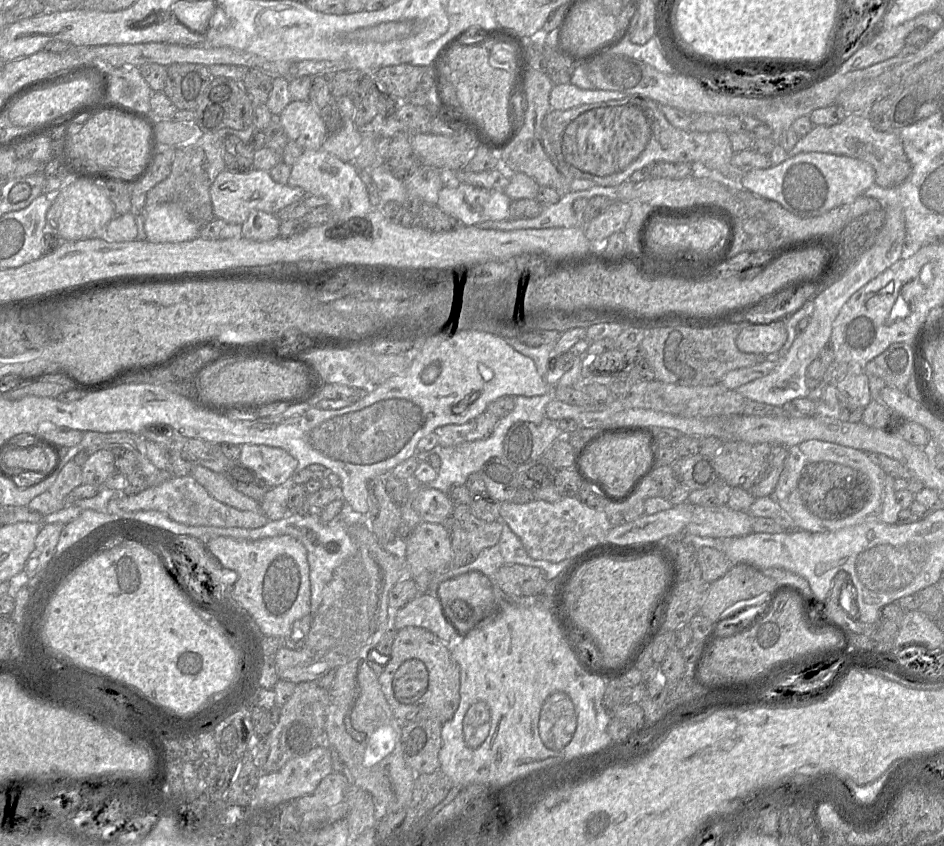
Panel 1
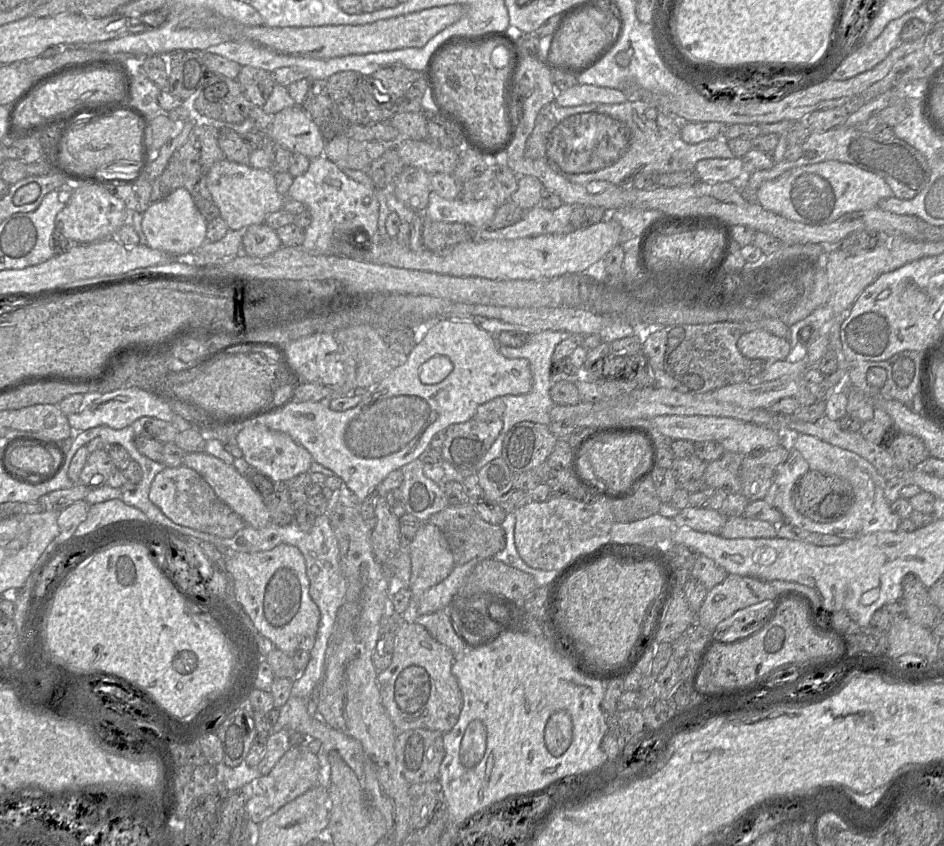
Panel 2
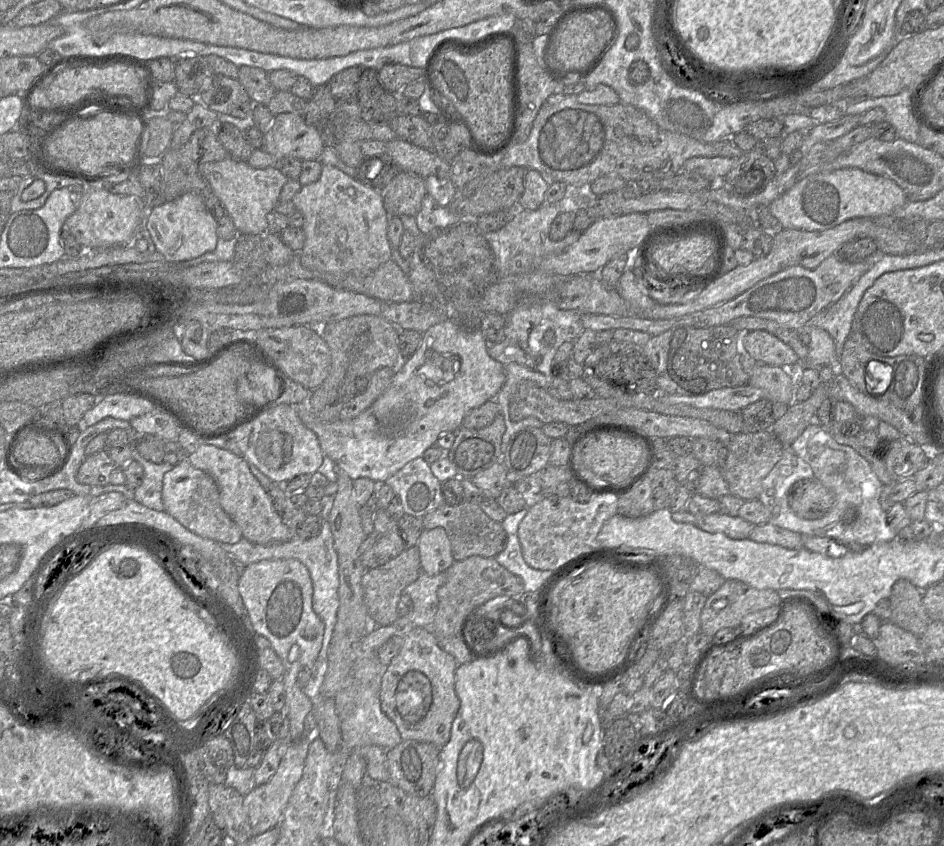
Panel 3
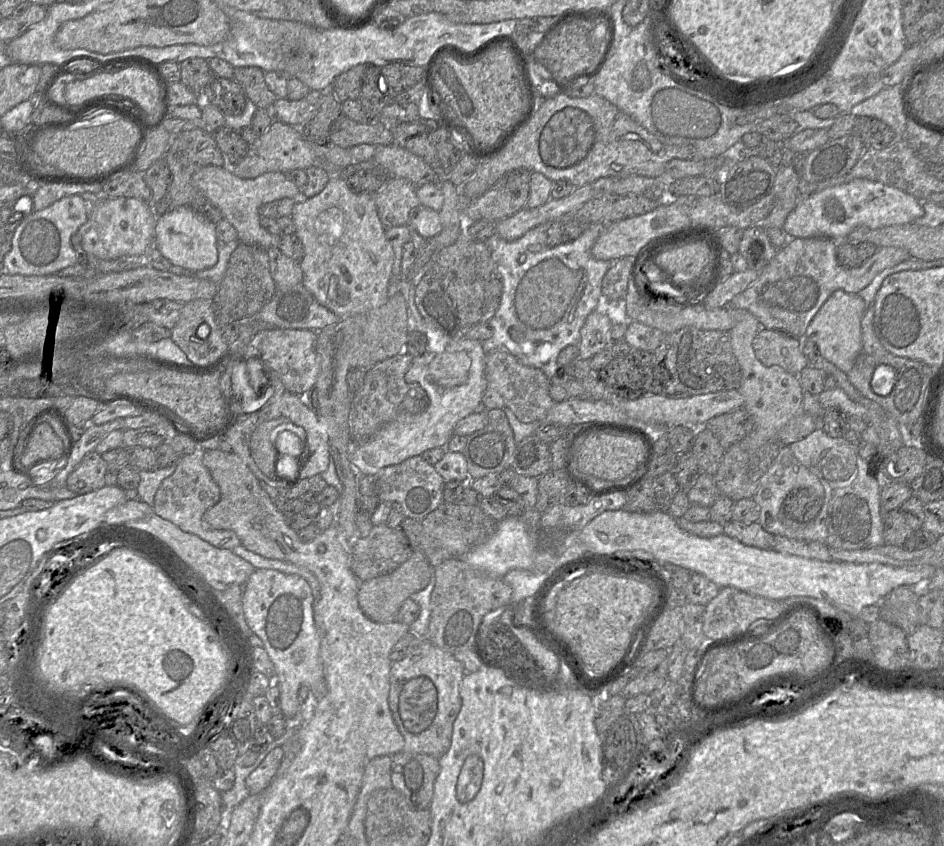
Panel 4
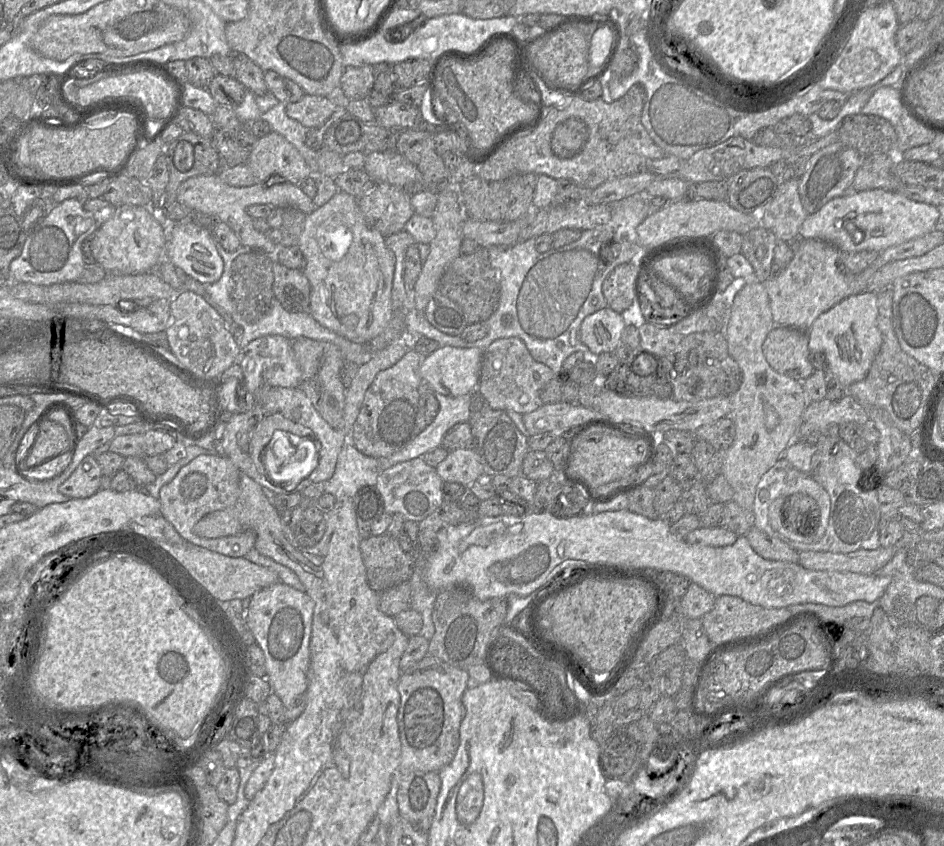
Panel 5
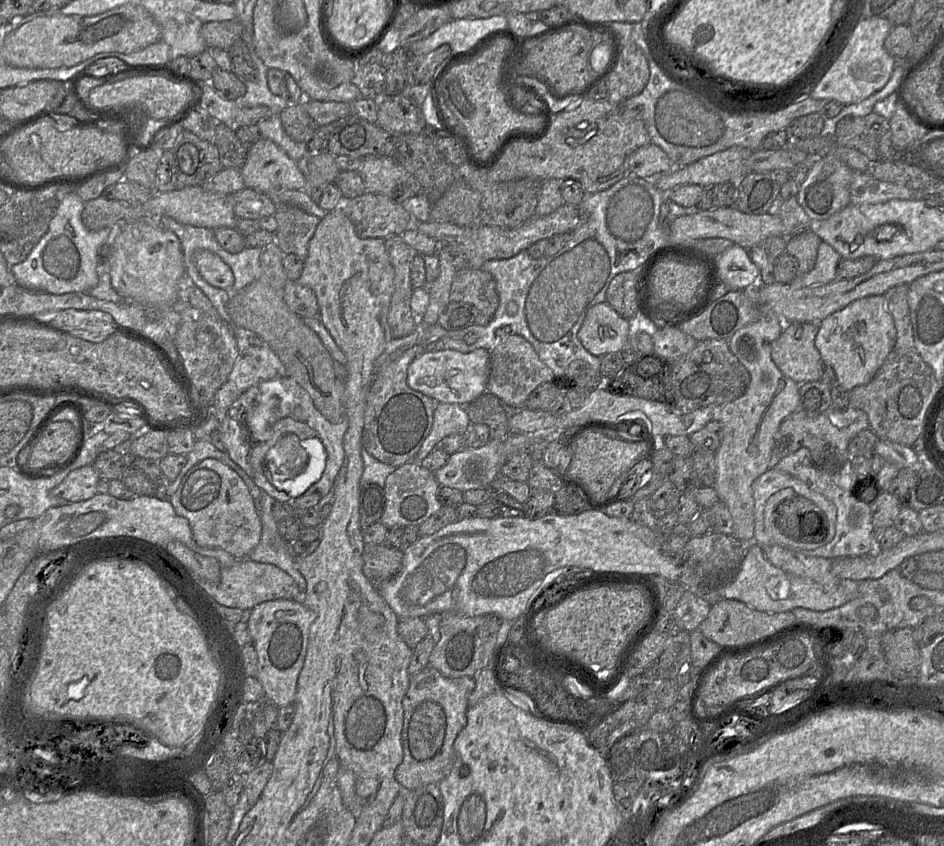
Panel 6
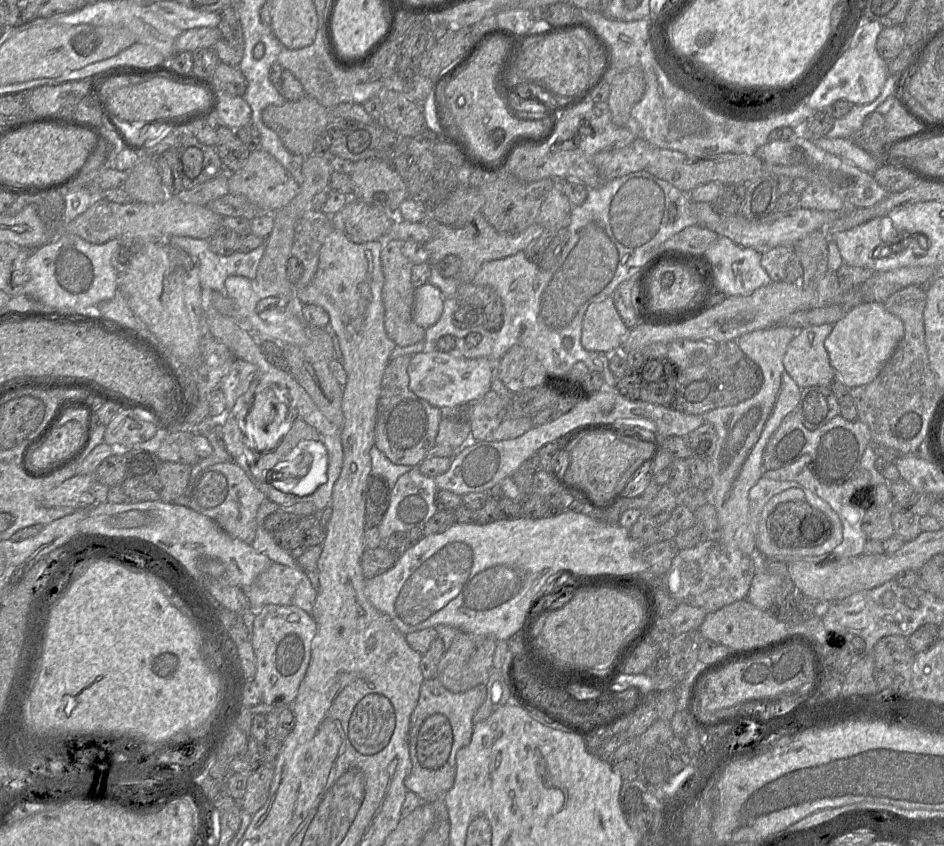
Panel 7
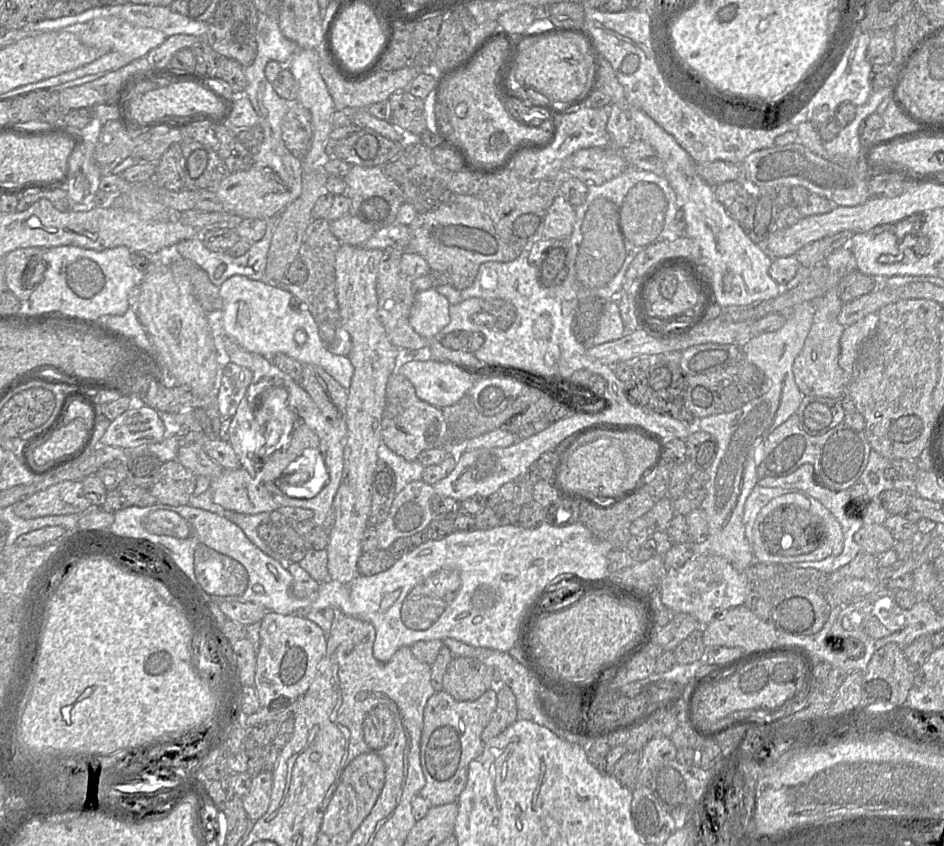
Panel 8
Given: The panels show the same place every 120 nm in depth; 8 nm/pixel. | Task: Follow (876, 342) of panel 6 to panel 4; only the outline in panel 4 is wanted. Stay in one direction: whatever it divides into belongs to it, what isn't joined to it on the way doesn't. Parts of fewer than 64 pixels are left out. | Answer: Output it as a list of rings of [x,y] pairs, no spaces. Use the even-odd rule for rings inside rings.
[[[836,290],[811,320],[804,339],[813,341],[822,357],[848,373],[862,350],[861,323],[865,311],[866,303],[858,294]]]

